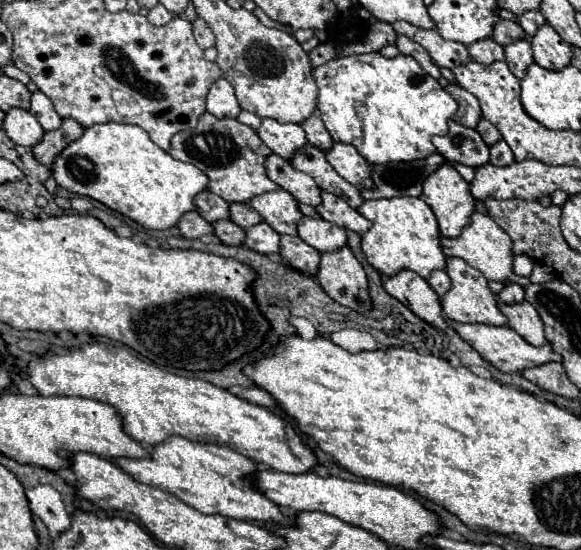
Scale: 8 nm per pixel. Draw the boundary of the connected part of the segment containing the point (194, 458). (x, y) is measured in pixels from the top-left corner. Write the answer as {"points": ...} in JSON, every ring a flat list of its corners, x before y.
{"points":[[170,437,164,443,152,449,150,459,116,459,118,467,130,473,134,479,160,487,186,505,202,511,202,513,216,513,230,519,260,523,260,525,280,525,280,527,294,527,294,515,284,515,276,503,272,503,260,491,252,491,248,483,244,483,244,475,248,471,258,471,258,463,240,455,224,445,206,445,188,441,184,437]]}

